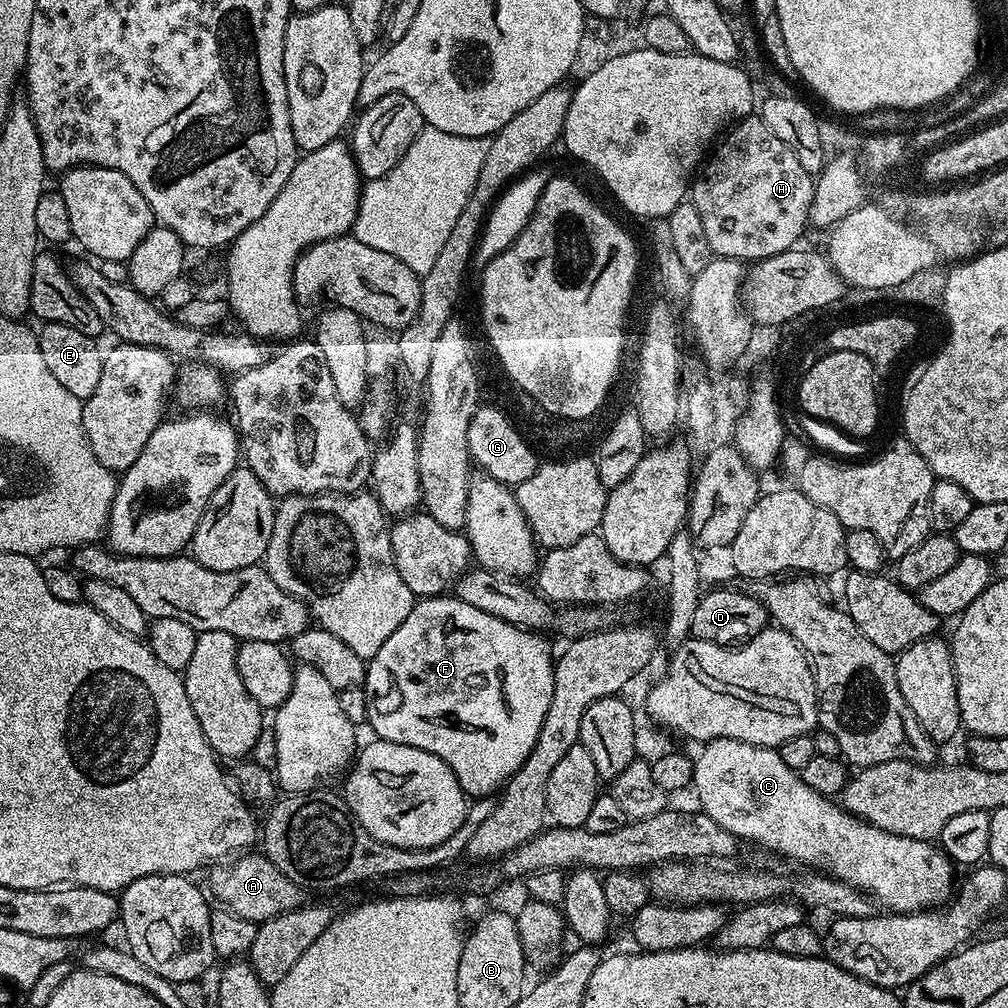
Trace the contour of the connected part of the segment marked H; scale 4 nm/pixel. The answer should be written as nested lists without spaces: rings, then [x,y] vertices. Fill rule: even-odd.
[[[756,114],[739,121],[719,144],[703,165],[704,177],[693,179],[690,185],[690,202],[702,218],[713,257],[755,262],[797,247],[804,227],[807,229],[810,224],[808,215],[812,209],[813,173],[804,169],[794,150],[774,135],[774,130],[770,130],[770,126],[766,126],[766,122],[762,122]]]

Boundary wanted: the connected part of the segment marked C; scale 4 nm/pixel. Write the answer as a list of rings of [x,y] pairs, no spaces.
[[[718,738],[703,745],[700,757],[695,757],[692,766],[691,787],[696,788],[700,799],[699,811],[705,812],[722,830],[734,834],[741,841],[753,840],[780,856],[789,856],[800,864],[813,864],[813,869],[823,870],[836,880],[867,892],[881,909],[894,912],[922,912],[943,905],[953,895],[952,868],[949,860],[935,843],[918,838],[906,838],[890,834],[858,816],[851,816],[835,799],[810,790],[802,782],[799,772],[790,770],[782,762],[775,748],[763,748],[741,740]]]

